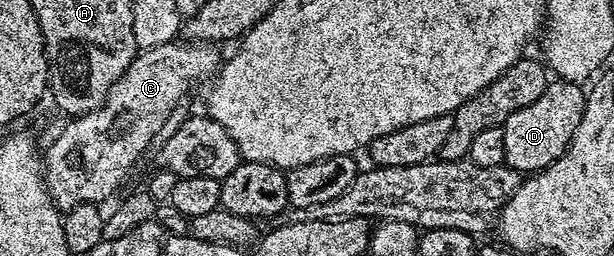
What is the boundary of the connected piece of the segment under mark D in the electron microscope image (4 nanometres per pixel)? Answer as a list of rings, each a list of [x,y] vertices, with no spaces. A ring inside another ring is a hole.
[[[552,79],[537,102],[525,106],[525,110],[517,110],[517,114],[509,114],[502,124],[505,146],[503,163],[521,174],[534,174],[561,158],[573,138],[573,130],[577,130],[581,123],[586,101],[586,91],[580,85]]]

